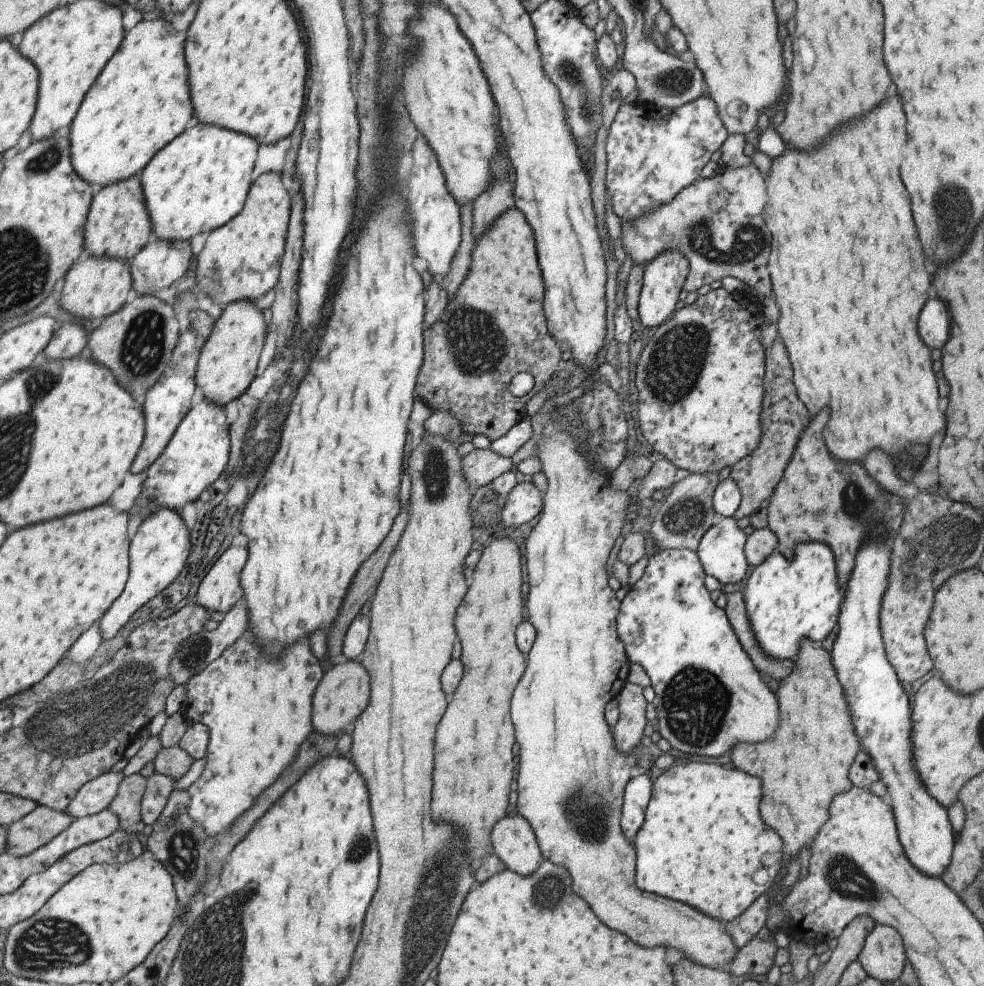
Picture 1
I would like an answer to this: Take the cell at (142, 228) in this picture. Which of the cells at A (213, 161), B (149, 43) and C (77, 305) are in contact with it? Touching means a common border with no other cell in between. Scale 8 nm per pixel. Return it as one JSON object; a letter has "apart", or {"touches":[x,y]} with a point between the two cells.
{"A":{"touches":[146,207]},"B":{"touches":[117,182]},"C":{"touches":[109,258]}}

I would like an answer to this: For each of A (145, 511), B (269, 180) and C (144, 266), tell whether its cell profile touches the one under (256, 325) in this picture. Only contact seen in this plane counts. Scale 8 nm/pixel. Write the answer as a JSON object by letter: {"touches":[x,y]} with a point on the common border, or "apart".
{"A":{"touches":[212,401]},"B":{"touches":[241,300]},"C":"apart"}

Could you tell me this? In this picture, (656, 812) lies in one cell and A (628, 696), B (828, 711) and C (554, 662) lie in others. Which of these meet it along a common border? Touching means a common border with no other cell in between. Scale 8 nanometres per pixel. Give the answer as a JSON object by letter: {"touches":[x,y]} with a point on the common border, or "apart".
{"A":"apart","B":{"touches":[761,816]},"C":{"touches":[664,896]}}

